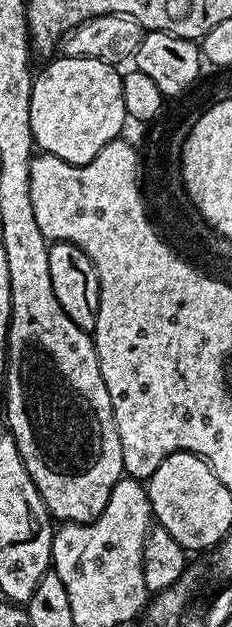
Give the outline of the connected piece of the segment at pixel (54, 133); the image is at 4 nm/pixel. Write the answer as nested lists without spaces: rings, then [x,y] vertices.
[[[70,55],[60,58],[54,58],[54,63],[34,78],[31,133],[34,144],[42,152],[83,165],[124,132],[121,130],[127,124],[127,116],[123,105],[122,72],[114,64],[98,59]]]

